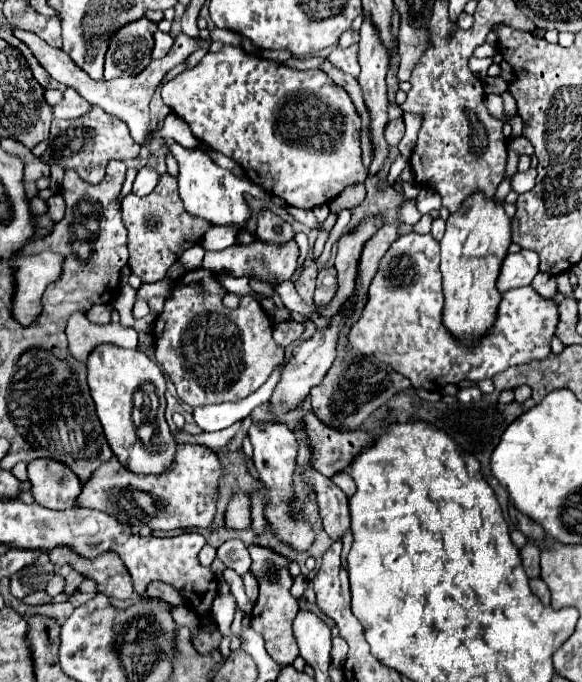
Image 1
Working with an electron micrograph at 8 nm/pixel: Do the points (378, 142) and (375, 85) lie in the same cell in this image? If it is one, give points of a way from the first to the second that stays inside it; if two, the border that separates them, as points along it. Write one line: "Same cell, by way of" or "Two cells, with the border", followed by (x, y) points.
Same cell, by way of (377, 114)

